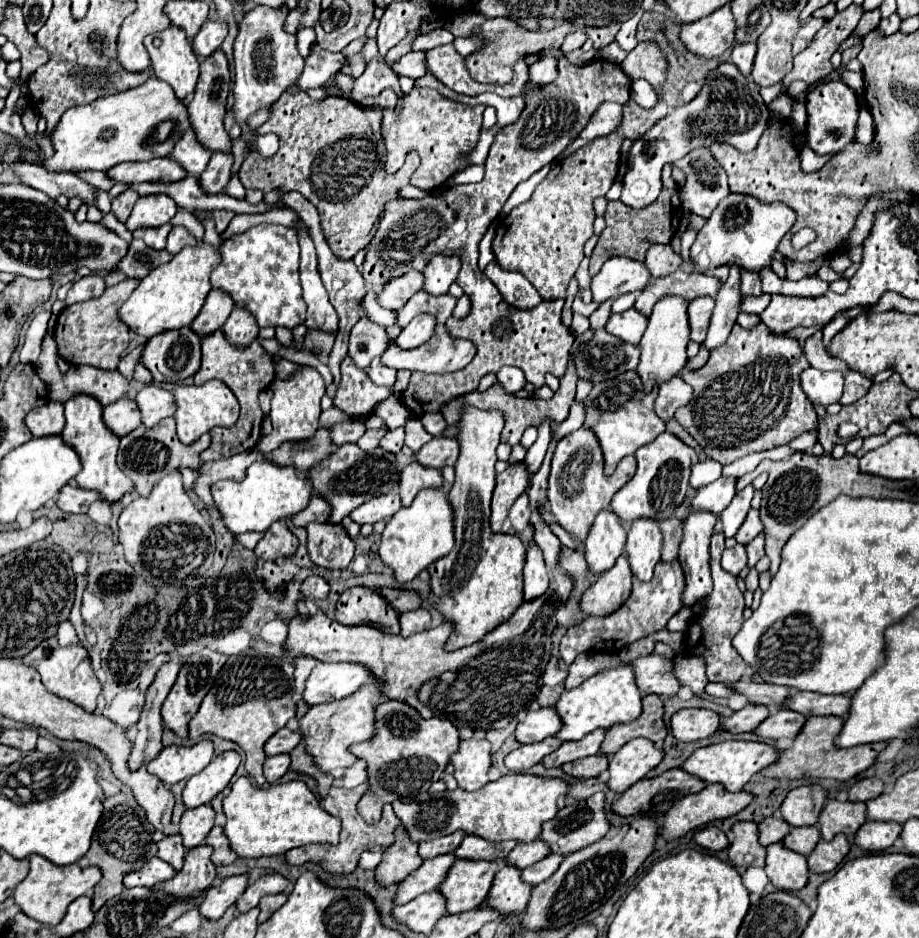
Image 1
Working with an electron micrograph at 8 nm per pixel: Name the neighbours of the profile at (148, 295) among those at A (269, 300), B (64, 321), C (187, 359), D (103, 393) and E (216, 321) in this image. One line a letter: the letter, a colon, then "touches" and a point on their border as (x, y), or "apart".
A: touches (215, 267)
B: touches (123, 304)
C: touches (167, 330)
D: apart
E: touches (201, 307)

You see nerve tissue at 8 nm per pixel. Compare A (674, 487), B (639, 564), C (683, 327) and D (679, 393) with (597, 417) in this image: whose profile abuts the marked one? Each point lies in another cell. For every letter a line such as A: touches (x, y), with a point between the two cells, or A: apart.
A: touches (648, 443)
B: apart
C: touches (642, 383)
D: touches (654, 407)

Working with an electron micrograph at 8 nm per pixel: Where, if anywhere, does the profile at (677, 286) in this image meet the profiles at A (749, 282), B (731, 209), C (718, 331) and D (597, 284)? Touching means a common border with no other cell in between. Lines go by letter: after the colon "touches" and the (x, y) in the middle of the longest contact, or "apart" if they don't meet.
A: apart
B: touches (700, 271)
C: touches (719, 289)
D: touches (645, 286)

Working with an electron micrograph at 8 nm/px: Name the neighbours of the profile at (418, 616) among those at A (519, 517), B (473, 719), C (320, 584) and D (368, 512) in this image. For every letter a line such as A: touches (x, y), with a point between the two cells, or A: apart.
A: apart
B: touches (412, 633)
C: apart
D: apart

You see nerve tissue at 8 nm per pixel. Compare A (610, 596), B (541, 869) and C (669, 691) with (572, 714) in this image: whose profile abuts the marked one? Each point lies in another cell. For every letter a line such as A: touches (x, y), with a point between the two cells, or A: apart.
A: apart
B: apart
C: touches (635, 679)

